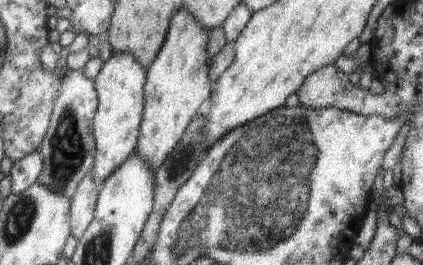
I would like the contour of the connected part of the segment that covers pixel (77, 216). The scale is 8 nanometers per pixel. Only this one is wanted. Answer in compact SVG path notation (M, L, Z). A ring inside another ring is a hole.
M89 172L83 176L83 180L79 182L79 186L71 198L70 235L77 241L85 234L89 224L93 222L98 191L93 172Z

